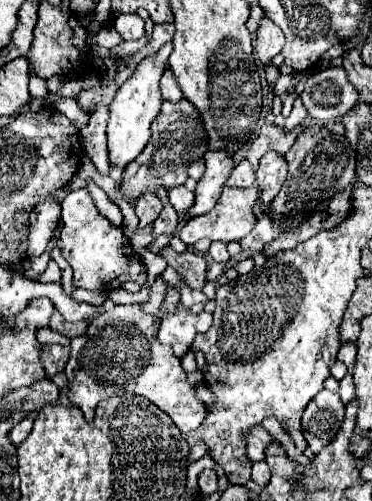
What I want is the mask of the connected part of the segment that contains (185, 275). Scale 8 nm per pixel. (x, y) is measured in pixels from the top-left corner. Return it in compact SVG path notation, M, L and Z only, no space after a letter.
M167 244L165 250L161 250L161 256L167 260L171 268L179 272L185 286L189 286L191 290L203 290L207 282L207 260L203 254L195 250L187 250L179 254L171 248L171 244Z

